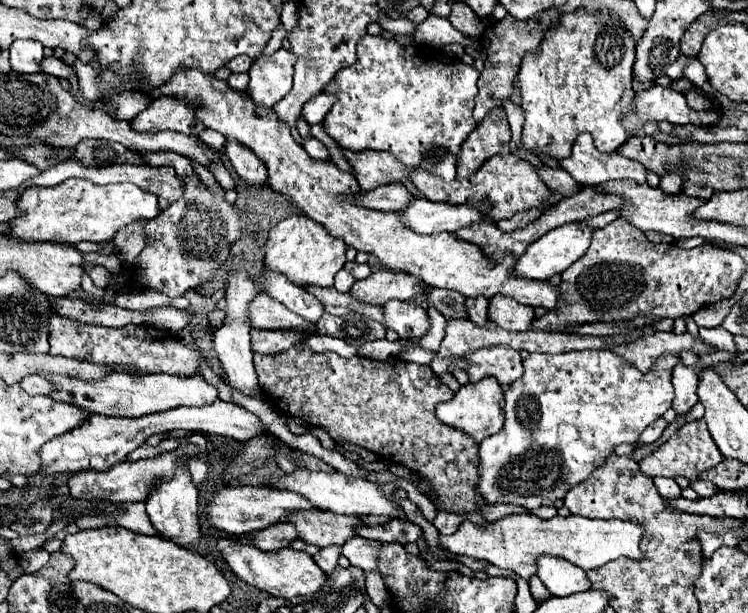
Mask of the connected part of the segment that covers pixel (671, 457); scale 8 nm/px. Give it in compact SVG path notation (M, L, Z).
M698 419L698 421L690 421L684 423L666 443L662 443L654 453L650 453L646 459L640 461L640 471L644 471L648 477L684 477L690 483L698 481L700 473L712 469L714 465L718 465L724 457L720 457L720 451L716 449L716 443L712 441L708 429L706 429L706 421Z

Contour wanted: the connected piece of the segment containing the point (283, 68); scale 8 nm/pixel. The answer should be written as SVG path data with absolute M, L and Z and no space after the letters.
M278 49L274 55L258 57L252 63L252 69L248 71L248 91L256 105L274 107L284 95L288 95L292 89L292 67L296 59L294 53Z

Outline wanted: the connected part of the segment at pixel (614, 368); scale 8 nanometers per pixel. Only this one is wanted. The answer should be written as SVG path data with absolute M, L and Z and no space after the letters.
M568 351L568 353L558 353L558 355L548 355L548 353L532 353L528 359L524 359L524 375L514 381L510 385L510 389L504 393L506 405L506 421L504 427L496 433L486 437L480 443L480 463L478 463L478 493L484 497L486 503L512 503L518 507L524 507L528 511L542 507L542 505L554 505L558 499L562 499L574 485L582 483L584 479L588 479L592 475L592 471L596 471L600 465L604 465L604 461L614 453L614 447L620 443L630 443L634 445L638 435L650 425L654 423L658 417L662 417L664 411L670 409L670 403L674 399L674 389L672 389L672 369L676 367L678 359L676 357L662 357L662 361L656 363L656 367L652 367L648 373L640 373L632 363L628 363L624 357L618 357L614 351Z

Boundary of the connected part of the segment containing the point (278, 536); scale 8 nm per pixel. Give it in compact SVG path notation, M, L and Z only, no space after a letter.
M274 523L272 527L260 529L248 537L252 545L262 551L278 551L288 547L296 539L296 527L292 523Z

